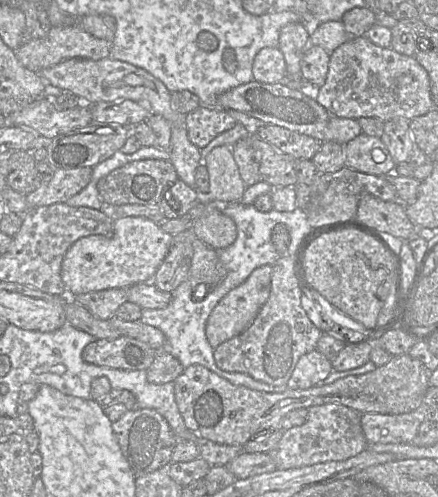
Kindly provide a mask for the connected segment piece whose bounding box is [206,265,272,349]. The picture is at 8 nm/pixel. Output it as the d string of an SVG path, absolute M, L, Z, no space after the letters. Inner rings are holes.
M272 265L256 268L239 286L223 297L210 313L206 322L206 337L213 349L247 330L260 309L267 302L271 291Z

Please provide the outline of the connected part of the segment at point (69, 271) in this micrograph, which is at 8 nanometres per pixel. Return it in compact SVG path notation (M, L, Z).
M124 217L113 221L112 236L90 235L74 242L61 264L61 279L67 295L112 288L129 288L153 282L153 278L173 245L173 236L143 217Z

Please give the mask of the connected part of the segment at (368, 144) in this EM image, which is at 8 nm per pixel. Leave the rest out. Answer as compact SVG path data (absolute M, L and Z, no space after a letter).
M362 133L344 147L348 168L376 176L394 173L395 162L380 138Z

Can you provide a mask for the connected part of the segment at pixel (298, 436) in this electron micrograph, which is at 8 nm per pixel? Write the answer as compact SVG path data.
M327 403L308 408L307 421L284 431L274 449L267 452L276 470L311 466L329 461L343 461L369 447L361 426L361 413L339 403Z

